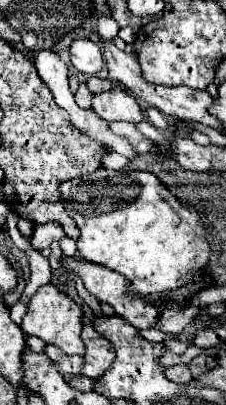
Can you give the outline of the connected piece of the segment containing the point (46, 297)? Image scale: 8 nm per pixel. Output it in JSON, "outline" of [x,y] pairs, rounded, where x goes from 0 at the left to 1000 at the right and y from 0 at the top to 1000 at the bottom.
{"outline":[[[235,699],[181,704],[164,723],[128,738],[119,773],[93,793],[93,812],[111,827],[155,827],[199,847],[252,852],[296,877],[367,877],[367,842],[358,842],[358,807],[367,807],[367,763],[323,738],[252,719]]]}

